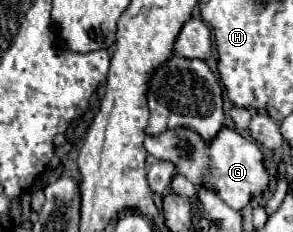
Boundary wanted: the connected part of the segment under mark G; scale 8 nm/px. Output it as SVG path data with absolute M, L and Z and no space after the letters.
M176 128L162 132L160 136L148 136L144 148L156 160L170 160L176 164L178 172L186 176L194 186L206 186L220 194L220 198L234 210L242 210L256 196L270 192L272 174L262 162L262 152L256 142L242 138L230 128L222 128L212 142L204 142L196 132Z

